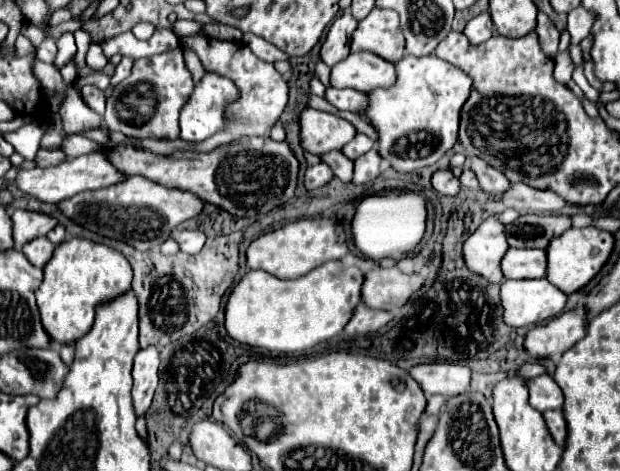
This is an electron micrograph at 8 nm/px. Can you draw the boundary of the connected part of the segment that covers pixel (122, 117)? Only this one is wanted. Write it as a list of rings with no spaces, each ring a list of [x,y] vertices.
[[[177,46],[175,50],[163,52],[163,54],[151,56],[151,58],[141,58],[137,64],[133,64],[131,76],[125,78],[121,84],[117,84],[113,88],[113,94],[107,98],[107,110],[103,114],[105,124],[111,132],[121,132],[125,136],[153,138],[153,140],[175,140],[175,138],[179,138],[179,110],[187,102],[191,90],[193,90],[193,78],[183,64],[181,46]]]

